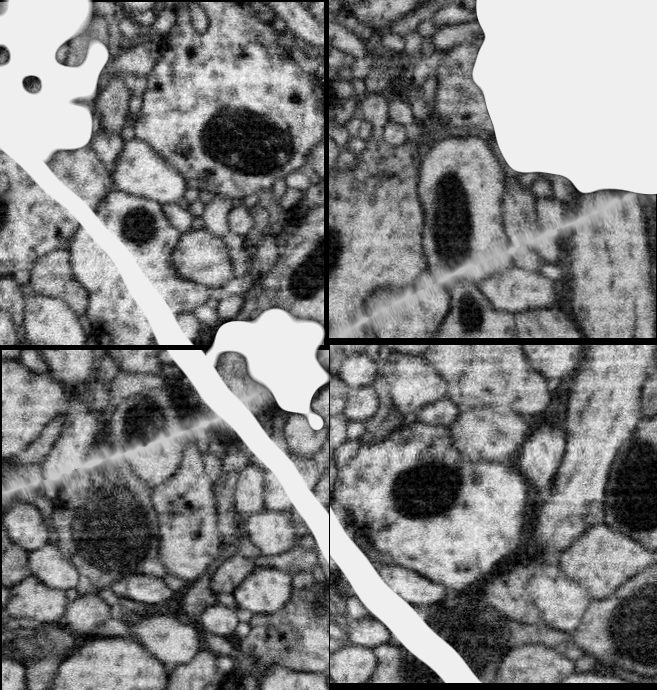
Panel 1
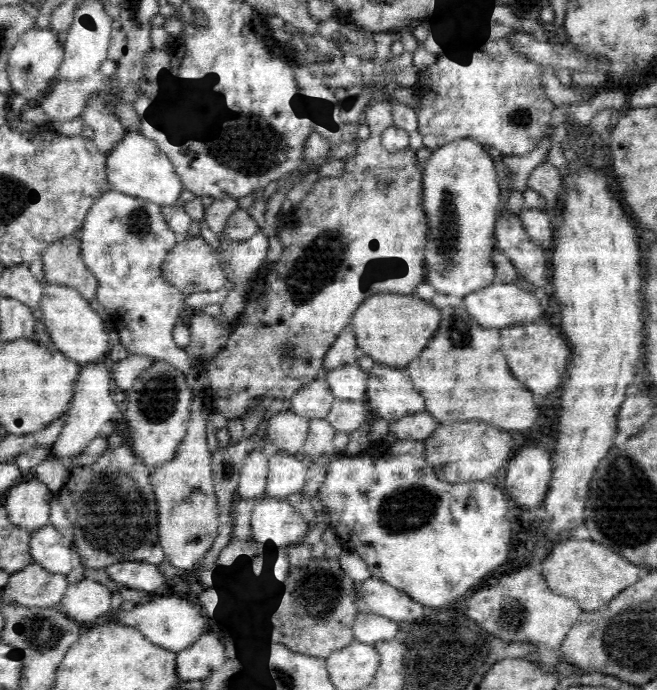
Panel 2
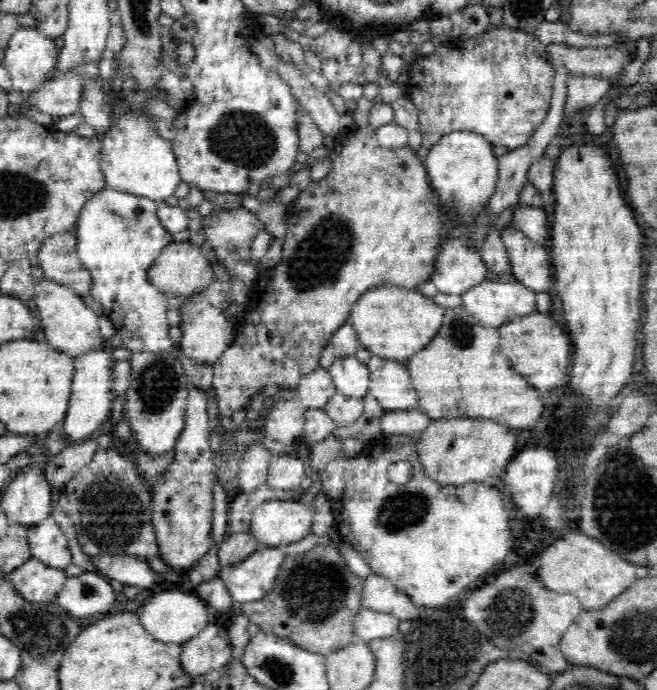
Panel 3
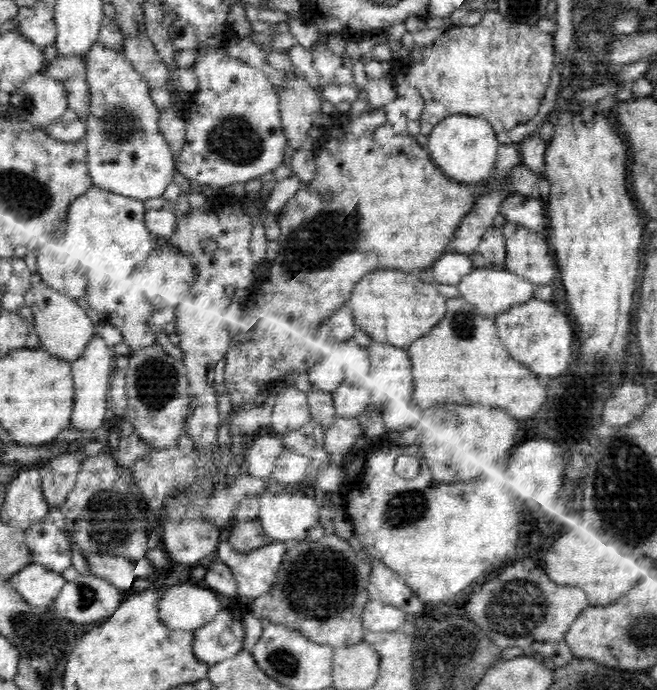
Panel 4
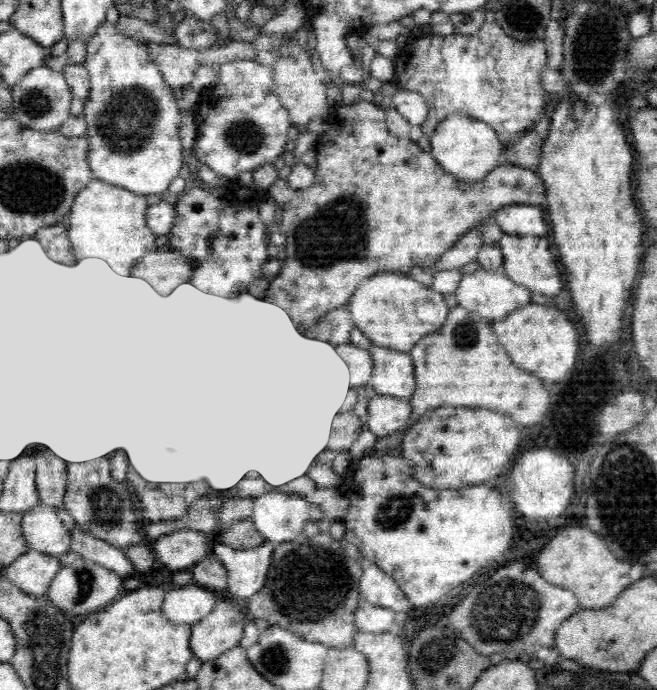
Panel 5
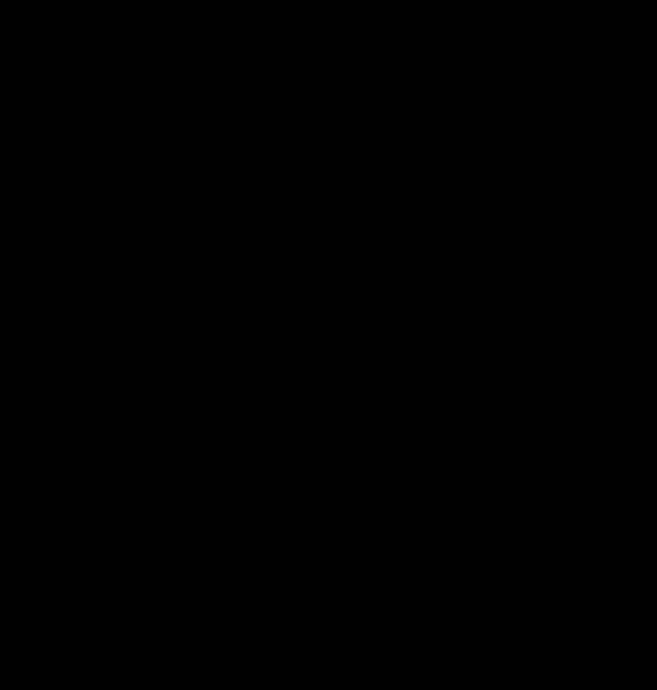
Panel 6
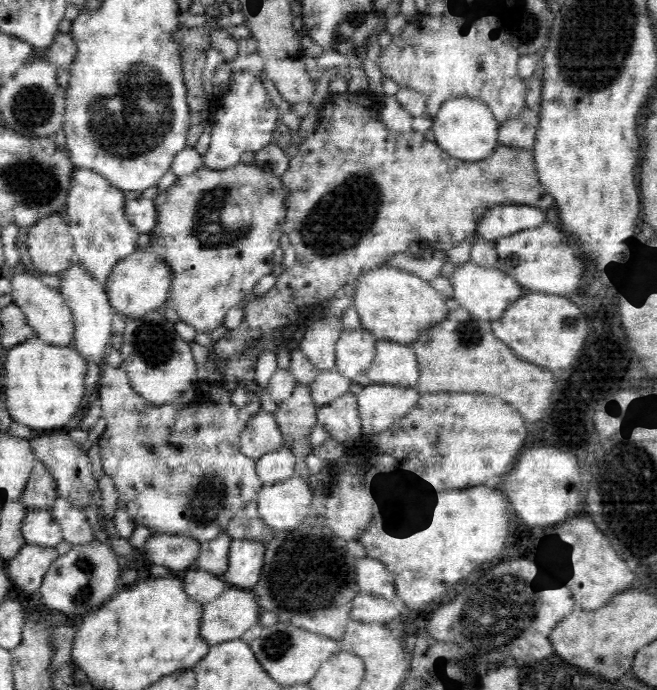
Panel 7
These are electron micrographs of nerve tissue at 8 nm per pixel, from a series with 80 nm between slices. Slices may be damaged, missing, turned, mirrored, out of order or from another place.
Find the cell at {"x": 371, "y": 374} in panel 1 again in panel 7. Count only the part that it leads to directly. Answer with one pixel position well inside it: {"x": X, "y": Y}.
{"x": 355, "y": 351}

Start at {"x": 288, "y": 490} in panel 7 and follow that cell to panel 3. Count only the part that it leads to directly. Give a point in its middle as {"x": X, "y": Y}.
{"x": 278, "y": 522}

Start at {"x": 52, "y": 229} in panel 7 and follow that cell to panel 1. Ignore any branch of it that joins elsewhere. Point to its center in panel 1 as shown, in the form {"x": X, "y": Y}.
{"x": 52, "y": 275}

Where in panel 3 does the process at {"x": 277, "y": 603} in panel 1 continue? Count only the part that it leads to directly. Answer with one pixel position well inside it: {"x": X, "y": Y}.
{"x": 251, "y": 581}

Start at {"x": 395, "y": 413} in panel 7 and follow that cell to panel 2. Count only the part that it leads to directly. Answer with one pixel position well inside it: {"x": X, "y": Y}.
{"x": 418, "y": 427}

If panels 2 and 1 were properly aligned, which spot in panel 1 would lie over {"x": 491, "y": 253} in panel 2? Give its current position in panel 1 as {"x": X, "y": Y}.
{"x": 497, "y": 241}

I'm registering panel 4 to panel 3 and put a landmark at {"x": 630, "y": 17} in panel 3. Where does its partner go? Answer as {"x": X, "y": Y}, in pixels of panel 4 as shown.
{"x": 629, "y": 8}

